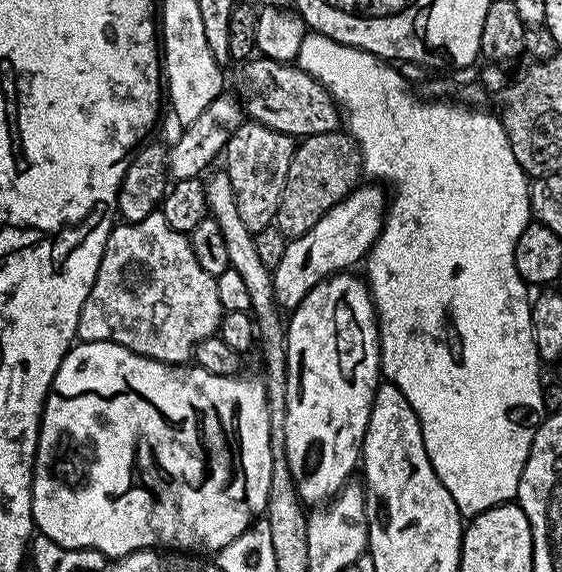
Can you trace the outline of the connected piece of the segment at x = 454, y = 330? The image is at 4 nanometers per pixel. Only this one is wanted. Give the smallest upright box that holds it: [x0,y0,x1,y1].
[296,31,544,515]

